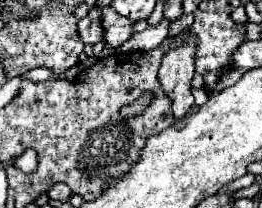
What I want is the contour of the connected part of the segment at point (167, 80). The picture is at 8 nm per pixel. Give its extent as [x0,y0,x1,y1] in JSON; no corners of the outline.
[157,41,195,119]

